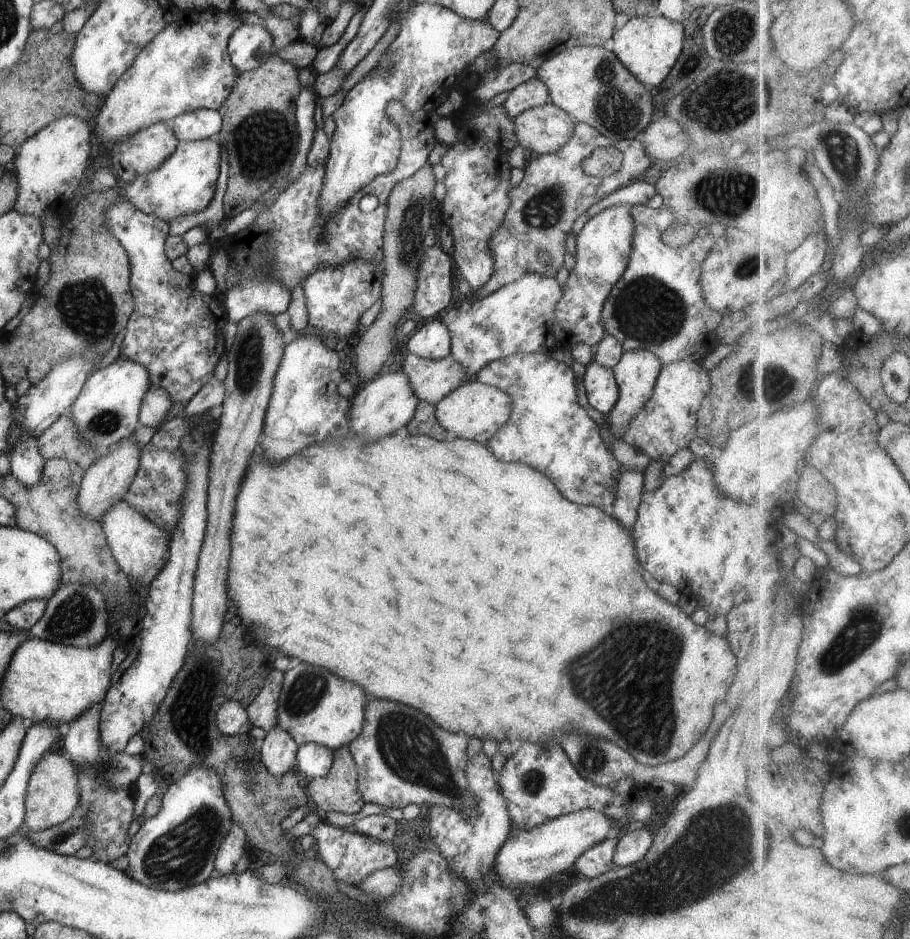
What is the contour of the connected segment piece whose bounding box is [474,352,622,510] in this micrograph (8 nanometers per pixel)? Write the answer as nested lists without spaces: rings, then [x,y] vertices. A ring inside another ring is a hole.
[[[549,352],[518,353],[508,358],[489,362],[474,376],[474,380],[496,386],[512,397],[514,406],[508,422],[487,440],[486,446],[494,456],[507,463],[524,463],[545,474],[554,486],[570,502],[579,505],[592,505],[606,510],[614,504],[621,464],[605,444],[600,429],[590,417],[586,408],[581,407],[576,395],[576,374],[572,366],[555,360]]]

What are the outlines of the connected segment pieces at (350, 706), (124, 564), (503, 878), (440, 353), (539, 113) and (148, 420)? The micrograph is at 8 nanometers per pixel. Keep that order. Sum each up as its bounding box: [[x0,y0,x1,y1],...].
[[277,664,368,751],[100,500,172,586],[493,809,621,891],[406,321,451,361],[515,103,575,155],[139,385,173,429]]

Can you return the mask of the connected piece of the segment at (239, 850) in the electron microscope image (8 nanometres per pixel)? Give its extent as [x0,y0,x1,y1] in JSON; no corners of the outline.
[215,820,246,875]

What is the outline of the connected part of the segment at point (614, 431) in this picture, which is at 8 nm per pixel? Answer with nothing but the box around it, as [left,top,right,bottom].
[606,351,662,441]

